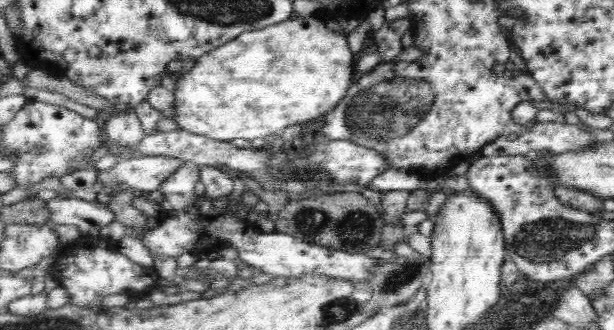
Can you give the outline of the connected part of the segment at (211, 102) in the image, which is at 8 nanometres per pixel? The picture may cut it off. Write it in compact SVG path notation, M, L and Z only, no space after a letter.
M312 16L284 19L260 30L248 30L200 56L190 74L178 80L172 118L180 130L204 134L219 141L242 138L256 144L268 134L278 134L278 130L287 126L306 124L319 119L320 114L332 112L357 76L354 74L356 61L348 46L347 35L340 36L328 30L324 22Z

